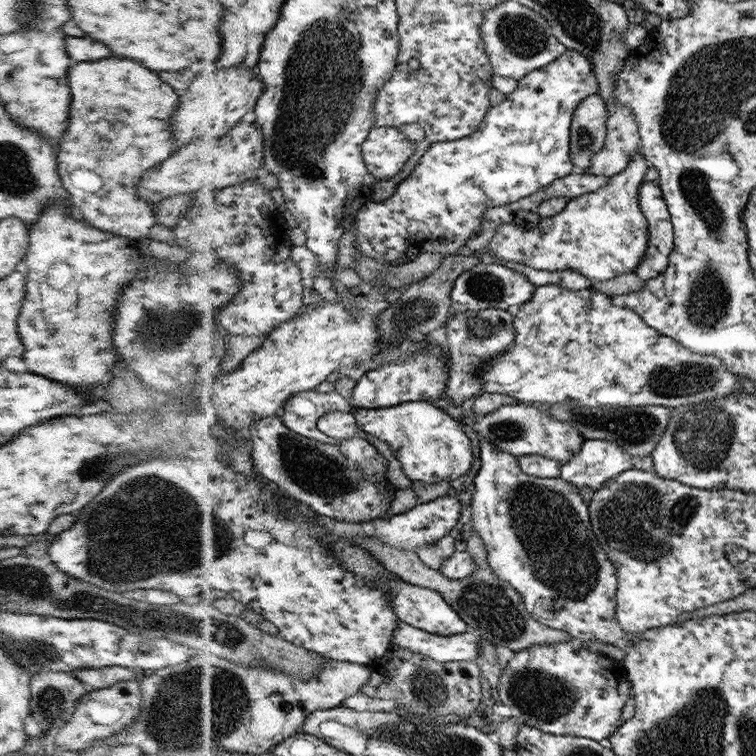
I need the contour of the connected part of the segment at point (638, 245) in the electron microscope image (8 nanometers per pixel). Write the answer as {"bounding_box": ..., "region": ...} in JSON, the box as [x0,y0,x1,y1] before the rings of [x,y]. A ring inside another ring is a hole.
{"bounding_box":[456,154,649,284],"region":[[[638,154],[625,171],[611,178],[609,184],[599,188],[594,193],[589,193],[578,198],[570,199],[566,208],[554,216],[541,217],[534,229],[523,229],[516,223],[507,222],[501,224],[491,238],[486,252],[475,252],[463,247],[456,254],[474,255],[480,257],[483,262],[491,262],[494,259],[502,261],[514,261],[516,264],[530,266],[534,270],[546,270],[548,272],[562,272],[562,270],[574,270],[582,274],[584,278],[594,284],[598,281],[617,279],[626,273],[635,273],[644,262],[649,244],[649,223],[641,212],[640,186],[644,182],[646,172],[649,171],[648,162],[642,154]]]}

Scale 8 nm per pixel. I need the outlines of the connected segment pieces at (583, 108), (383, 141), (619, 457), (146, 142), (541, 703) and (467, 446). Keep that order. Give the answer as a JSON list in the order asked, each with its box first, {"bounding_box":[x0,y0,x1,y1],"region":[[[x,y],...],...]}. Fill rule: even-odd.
[{"bounding_box":[570,94,608,173],"region":[[[597,94],[584,99],[573,112],[570,153],[576,172],[588,173],[594,156],[606,146],[608,118],[607,105]]]},{"bounding_box":[365,127,418,181],"region":[[[401,127],[373,128],[369,140],[365,143],[366,164],[378,181],[394,178],[408,165],[408,160],[414,156],[418,144],[408,140]]]},{"bounding_box":[559,439,634,491],"region":[[[585,439],[581,451],[562,464],[559,477],[578,489],[589,486],[596,491],[621,472],[634,469],[632,458],[617,442]]]},{"bounding_box":[56,58,181,240],"region":[[[102,58],[76,64],[68,70],[72,90],[72,124],[62,135],[57,148],[56,168],[71,205],[92,226],[103,231],[139,240],[157,223],[154,205],[140,201],[137,186],[142,175],[166,161],[174,152],[176,140],[173,114],[181,104],[179,94],[162,82],[150,68],[126,58]]]},{"bounding_box":[494,637,632,741],"region":[[[572,637],[570,642],[558,642],[558,644],[550,645],[538,645],[532,648],[528,648],[522,651],[516,651],[516,656],[512,658],[508,664],[503,668],[501,672],[499,685],[495,689],[494,693],[498,698],[511,710],[511,717],[514,718],[520,725],[533,725],[534,728],[540,728],[544,732],[553,733],[556,736],[577,736],[582,738],[588,738],[596,741],[602,740],[602,738],[609,738],[613,736],[620,728],[620,716],[622,716],[622,708],[628,700],[628,694],[632,694],[632,690],[628,692],[626,688],[626,682],[618,682],[620,678],[624,678],[624,668],[618,660],[614,660],[612,657],[602,656],[600,653],[593,652],[586,648],[584,641],[578,640],[578,638]]]},{"bounding_box":[358,401,472,482],"region":[[[412,401],[399,406],[360,409],[358,424],[368,433],[386,442],[401,461],[405,474],[412,480],[438,482],[454,480],[465,474],[472,464],[472,442],[462,432],[455,418],[446,412],[445,403]]]}]

